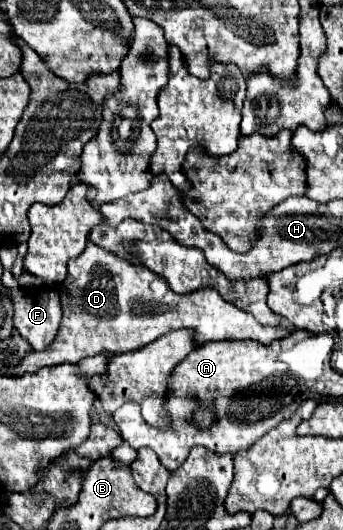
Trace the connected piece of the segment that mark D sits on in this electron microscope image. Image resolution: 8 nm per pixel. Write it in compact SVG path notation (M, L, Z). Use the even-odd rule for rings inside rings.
M88 243L80 257L68 263L68 275L58 287L62 303L62 323L56 339L44 351L26 353L26 373L38 371L48 365L78 363L84 357L98 353L118 355L142 349L156 337L174 329L192 329L194 343L224 339L254 339L270 345L292 333L284 325L262 325L250 313L226 303L218 291L198 289L188 295L176 295L166 287L164 279L152 279L146 267L134 267L124 259L114 259L108 251Z

